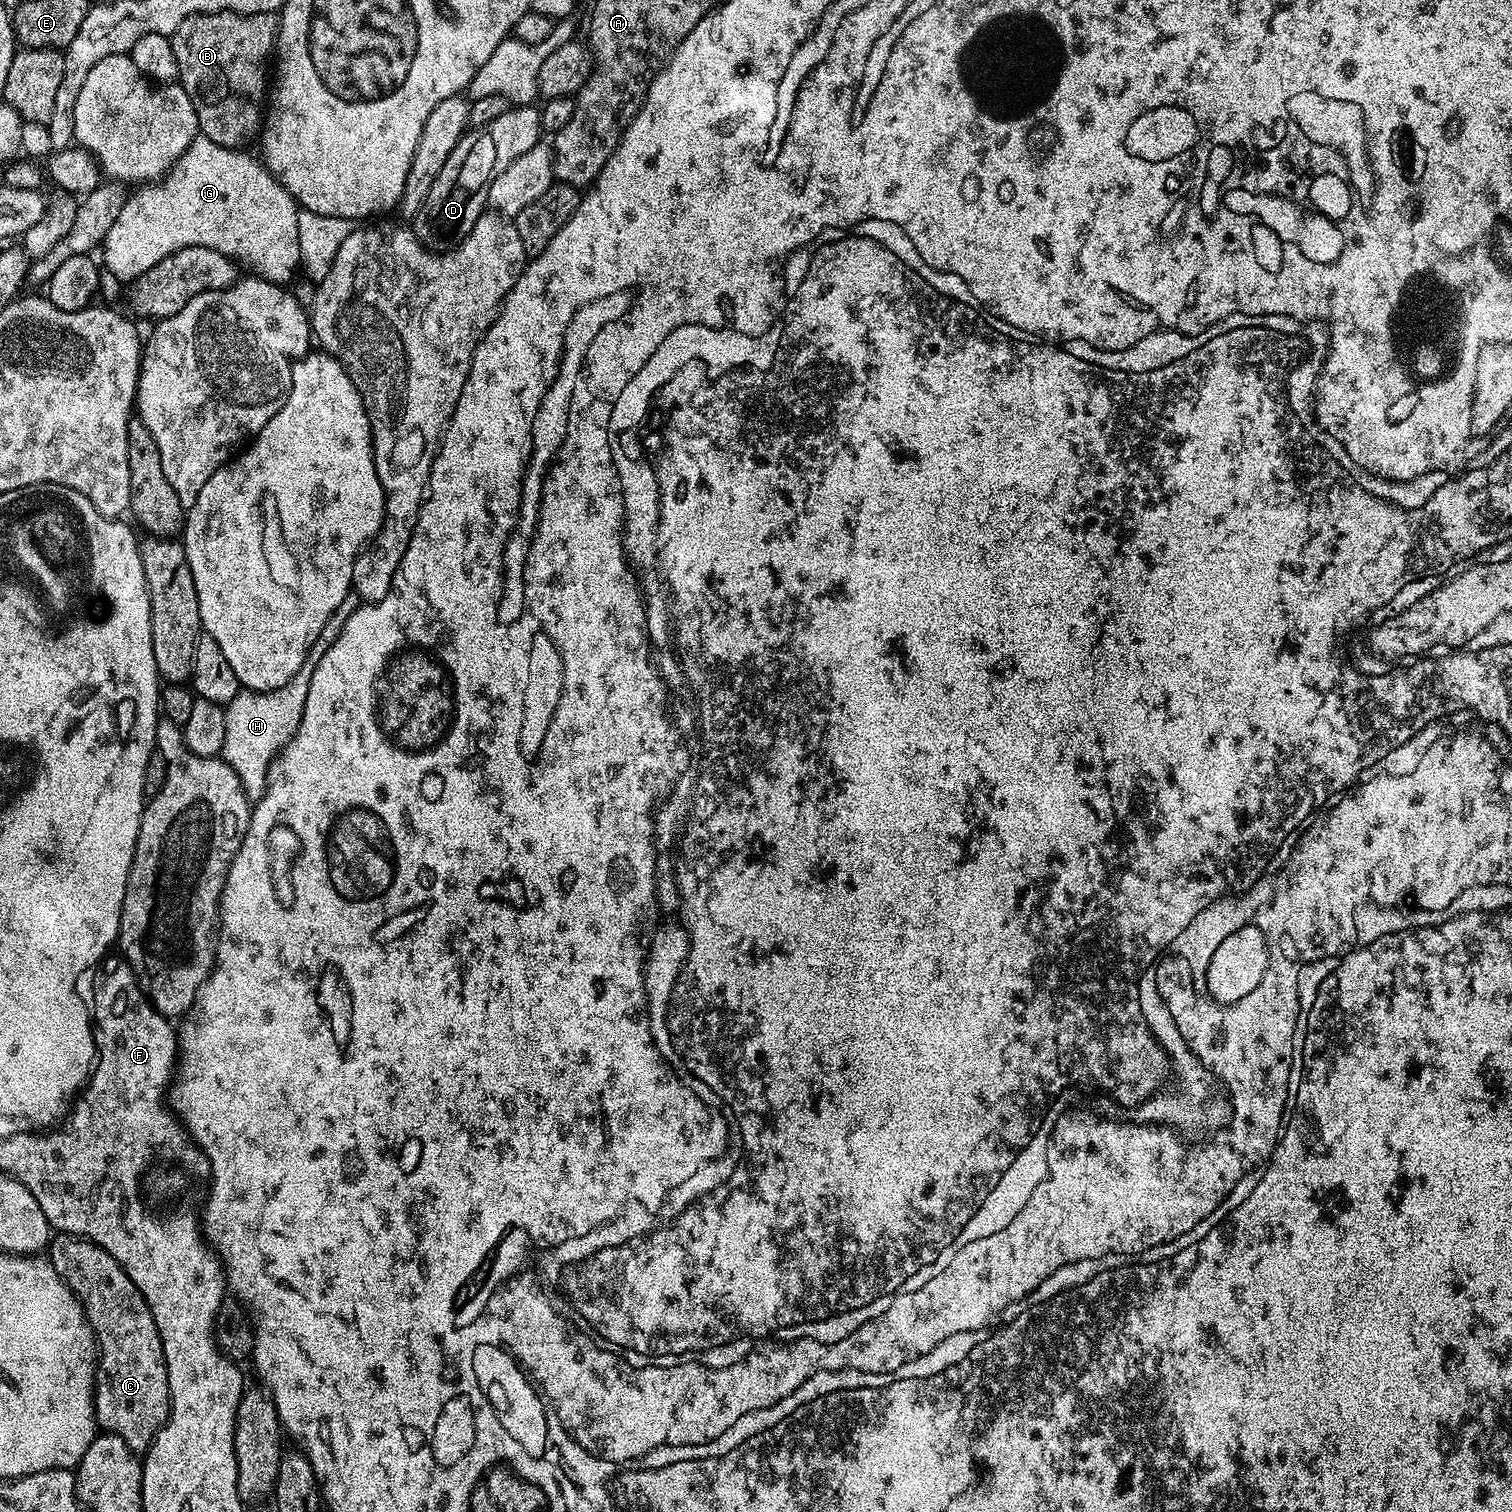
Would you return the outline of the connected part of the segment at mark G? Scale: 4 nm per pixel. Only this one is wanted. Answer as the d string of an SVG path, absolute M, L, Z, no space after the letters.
M197 135L196 140L190 145L182 155L178 158L178 162L174 162L172 164L172 168L168 173L166 173L163 178L149 183L142 192L136 192L127 197L124 201L124 205L122 206L122 210L118 214L118 218L114 218L114 226L110 226L110 230L106 234L106 238L104 239L103 245L102 245L102 251L104 251L104 264L103 267L106 269L108 267L108 272L110 275L113 276L116 280L128 280L127 282L134 282L136 281L142 274L146 274L146 270L150 270L150 266L158 266L158 262L162 262L162 258L166 258L170 254L174 254L178 250L182 250L183 248L190 248L192 246L204 246L206 248L209 248L210 250L218 250L218 254L226 254L229 258L229 261L235 262L237 260L240 264L245 264L246 267L248 267L248 270L251 270L255 275L259 276L262 280L269 280L272 284L279 284L281 286L287 285L289 282L288 279L291 278L292 275L295 274L295 272L298 272L298 269L300 268L300 247L298 246L298 205L296 203L296 199L289 194L285 188L283 188L279 182L277 182L276 179L272 176L272 173L268 171L267 168L264 167L263 163L259 159L256 160L252 156L247 156L247 151L244 150L233 150L230 148L223 148L222 146L218 146L216 142L210 142L206 139L205 136Z

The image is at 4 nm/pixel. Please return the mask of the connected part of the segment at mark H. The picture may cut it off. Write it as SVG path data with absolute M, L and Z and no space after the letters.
M311 659L302 662L298 674L278 690L250 692L241 690L224 708L226 738L222 742L220 756L234 770L238 782L242 782L246 798L255 802L264 797L268 788L268 771L272 761L292 741L293 734L302 722L302 710L306 706L306 694L310 678L316 669Z

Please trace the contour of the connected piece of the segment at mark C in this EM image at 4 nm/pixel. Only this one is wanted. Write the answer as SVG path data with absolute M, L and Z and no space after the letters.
M56 1234L51 1237L46 1252L54 1270L58 1270L73 1294L79 1297L85 1317L96 1333L96 1342L99 1345L95 1386L96 1423L104 1432L112 1432L122 1438L122 1442L126 1442L132 1452L143 1454L154 1442L161 1426L168 1420L168 1411L172 1409L162 1342L148 1303L144 1301L134 1282L124 1273L119 1262L92 1241L78 1236Z

